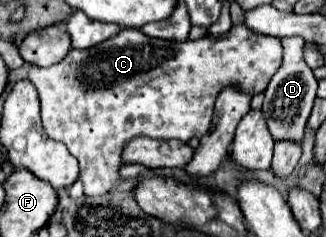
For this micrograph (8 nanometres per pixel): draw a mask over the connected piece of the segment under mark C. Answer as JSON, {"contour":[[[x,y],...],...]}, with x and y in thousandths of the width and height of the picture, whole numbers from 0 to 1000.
{"contour":[[[721,114],[678,156],[617,156],[604,173],[574,165],[561,181],[469,165],[433,131],[365,131],[353,156],[291,198],[218,207],[193,257],[156,283],[95,283],[89,342],[120,384],[138,561],[163,595],[199,603],[218,654],[236,662],[248,705],[242,755],[261,781],[261,823],[316,831],[353,806],[383,755],[365,730],[365,713],[383,696],[371,646],[402,586],[617,586],[647,536],[666,401],[690,367],[721,367],[770,409],[807,392],[825,333],[862,283],[862,232],[868,198],[850,156],[721,156]]]}

